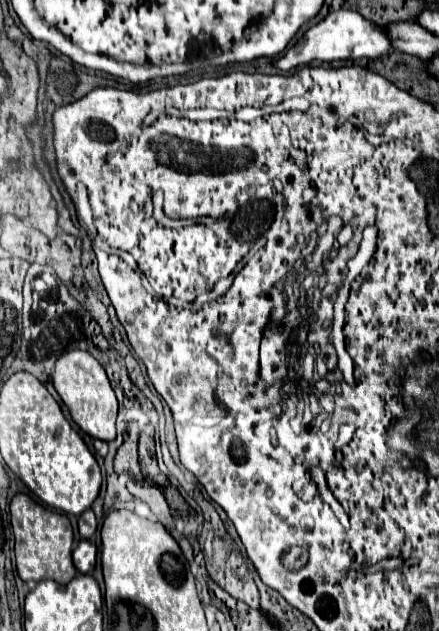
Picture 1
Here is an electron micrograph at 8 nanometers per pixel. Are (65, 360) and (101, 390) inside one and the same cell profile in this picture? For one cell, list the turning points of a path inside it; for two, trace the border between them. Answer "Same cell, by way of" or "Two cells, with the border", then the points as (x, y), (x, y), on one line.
Same cell, by way of (76, 387)

